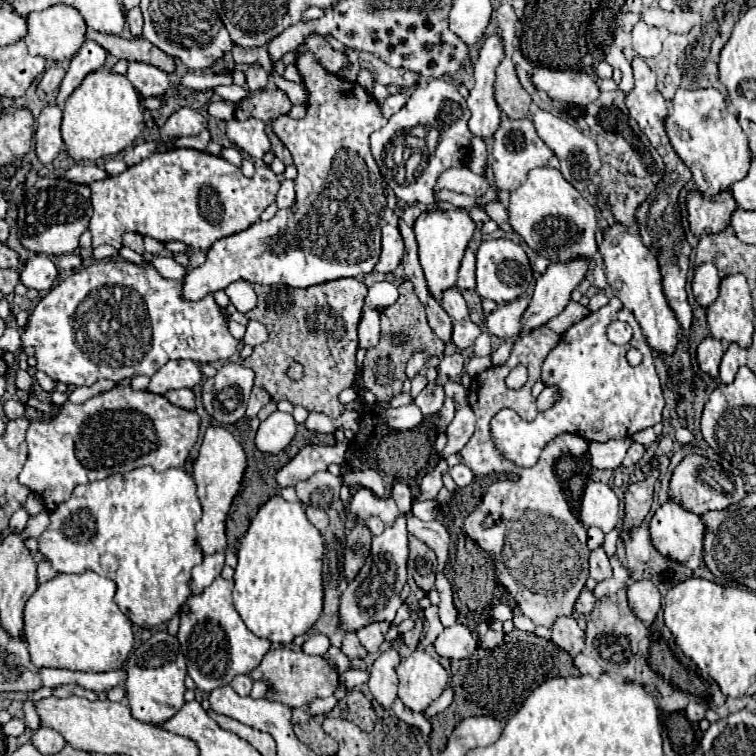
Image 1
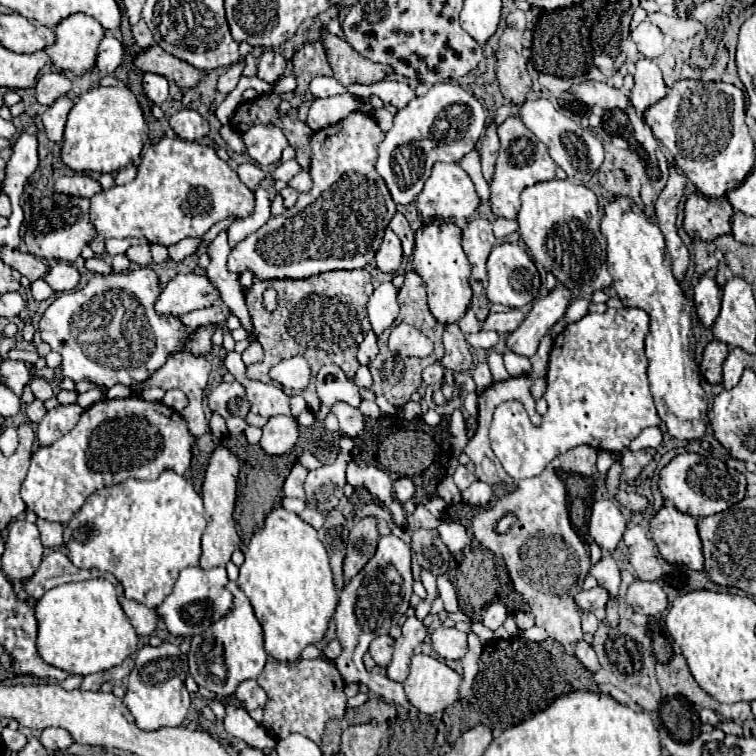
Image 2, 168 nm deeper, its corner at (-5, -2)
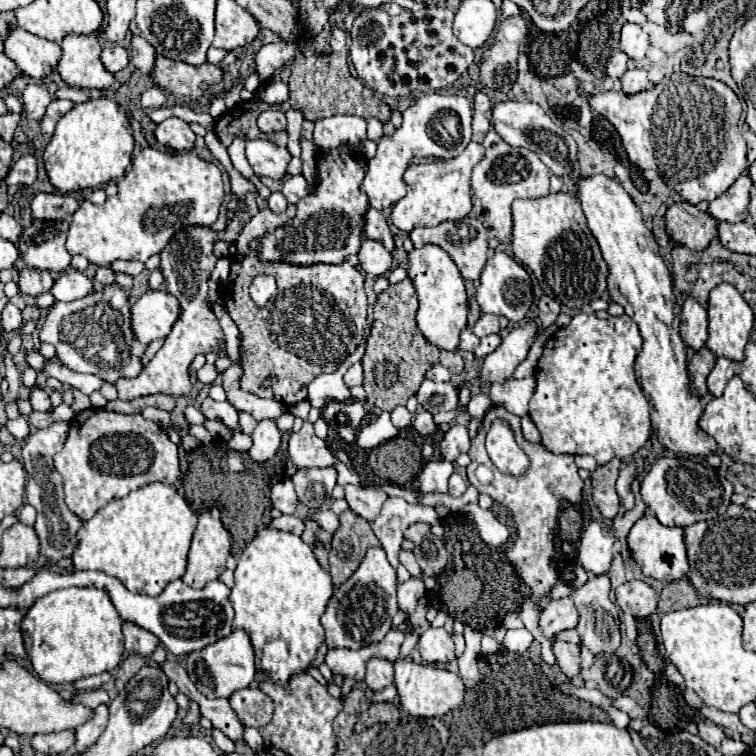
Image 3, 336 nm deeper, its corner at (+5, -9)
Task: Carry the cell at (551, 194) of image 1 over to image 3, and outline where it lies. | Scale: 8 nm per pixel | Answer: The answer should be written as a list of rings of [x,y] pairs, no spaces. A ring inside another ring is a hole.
[[[549,193],[539,199],[515,199],[513,201],[513,239],[515,257],[533,271],[545,295],[569,309],[583,309],[591,299],[597,299],[607,289],[607,263],[601,257],[599,245],[587,229],[581,201],[569,193]]]

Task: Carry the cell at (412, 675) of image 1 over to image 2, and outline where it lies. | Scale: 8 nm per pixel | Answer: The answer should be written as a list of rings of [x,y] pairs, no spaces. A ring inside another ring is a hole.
[[[415,654],[403,688],[419,712],[435,714],[459,700],[459,684],[461,676],[453,668],[427,654]]]

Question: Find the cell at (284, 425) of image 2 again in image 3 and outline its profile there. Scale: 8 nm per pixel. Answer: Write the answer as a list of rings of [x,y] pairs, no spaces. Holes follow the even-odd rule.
[[[269,419],[261,421],[251,437],[253,437],[253,447],[249,449],[249,455],[253,461],[263,463],[263,461],[275,457],[275,453],[279,451],[281,431],[275,427],[273,421],[269,421]]]

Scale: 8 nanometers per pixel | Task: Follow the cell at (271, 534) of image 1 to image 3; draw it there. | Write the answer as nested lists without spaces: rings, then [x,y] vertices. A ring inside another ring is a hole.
[[[265,527],[245,547],[241,557],[237,559],[235,585],[229,595],[235,609],[233,627],[245,629],[249,633],[255,649],[257,665],[269,679],[285,683],[293,673],[299,673],[311,665],[319,645],[325,641],[325,631],[319,619],[325,613],[331,595],[333,595],[333,583],[329,573],[321,569],[311,547],[303,543],[301,537],[273,527]]]

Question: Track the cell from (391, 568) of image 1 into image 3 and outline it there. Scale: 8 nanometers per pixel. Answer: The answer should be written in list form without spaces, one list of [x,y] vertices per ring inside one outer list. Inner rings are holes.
[[[383,547],[367,551],[359,569],[339,587],[335,587],[329,599],[327,611],[321,617],[327,635],[327,647],[361,649],[371,643],[379,643],[391,629],[391,619],[399,611],[397,607],[397,575],[387,561]]]

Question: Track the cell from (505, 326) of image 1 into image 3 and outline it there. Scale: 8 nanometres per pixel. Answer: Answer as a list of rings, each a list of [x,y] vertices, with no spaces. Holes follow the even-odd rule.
[[[483,313],[481,319],[479,319],[479,321],[475,323],[475,327],[473,327],[473,333],[475,333],[477,337],[485,337],[485,335],[491,335],[491,333],[501,333],[497,315]]]

